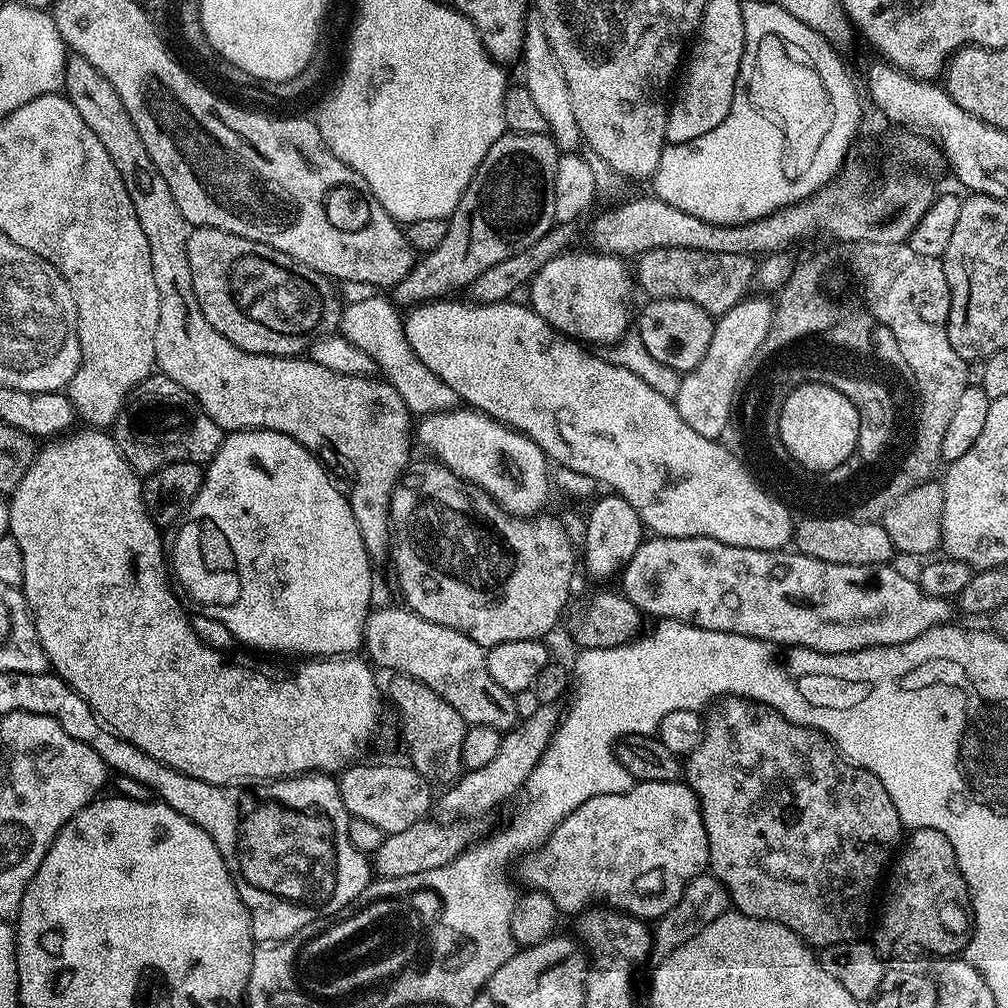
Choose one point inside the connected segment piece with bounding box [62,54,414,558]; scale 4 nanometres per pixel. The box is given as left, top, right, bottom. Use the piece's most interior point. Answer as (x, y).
(357, 426)

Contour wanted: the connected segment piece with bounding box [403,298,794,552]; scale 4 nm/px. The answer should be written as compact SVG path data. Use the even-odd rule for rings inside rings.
M445 298L443 300L429 300L426 304L415 305L409 316L403 317L406 341L410 344L411 350L418 356L422 363L434 372L454 392L467 407L483 412L485 416L491 416L500 424L507 424L508 427L528 436L535 444L543 450L545 457L553 465L569 472L578 474L590 474L605 489L611 490L615 495L626 498L630 506L638 514L645 529L651 530L657 536L673 536L674 538L686 538L687 536L705 536L714 538L718 542L726 542L730 546L742 546L750 550L766 550L774 552L785 547L784 544L793 539L794 532L788 529L788 516L784 516L784 508L780 504L772 504L767 496L761 495L756 490L753 473L748 473L743 468L741 457L736 456L723 443L702 438L695 430L690 430L686 422L682 422L682 414L678 414L675 403L668 400L654 386L646 386L638 374L626 370L622 366L612 363L611 359L595 356L595 351L589 350L583 343L577 342L571 336L564 336L556 328L551 328L544 319L536 313L527 303L512 304L511 299L499 300L493 304L478 304L456 300L460 298Z

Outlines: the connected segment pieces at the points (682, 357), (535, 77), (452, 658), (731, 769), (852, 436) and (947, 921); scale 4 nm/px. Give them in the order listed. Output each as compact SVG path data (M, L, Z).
M649 299L647 303L640 312L638 335L642 338L642 346L650 350L650 358L681 374L694 370L694 366L706 358L706 350L710 350L710 338L714 338L712 315L702 310L702 306L685 300Z
M536 14L529 15L524 25L523 64L523 86L526 90L530 90L530 98L534 98L538 110L545 116L546 126L553 142L561 153L579 149L582 137L578 130L578 118L574 118L574 102L570 102L570 86L566 86L566 74L562 74L562 66L550 46L550 38L546 38L546 30L539 15Z
M407 606L400 608L373 607L364 623L363 647L368 648L367 659L373 665L393 668L396 674L403 674L422 682L434 694L438 694L458 714L462 714L465 725L490 726L505 733L516 727L516 701L494 678L486 666L486 655L466 634L438 626L424 620Z
M725 696L707 709L703 722L704 736L698 742L697 748L683 761L682 776L692 793L700 800L700 813L704 819L708 839L708 868L711 875L717 876L726 886L731 907L759 920L778 922L794 930L794 934L798 934L805 944L820 950L829 948L831 944L844 944L847 940L857 939L861 935L860 931L868 924L868 915L872 912L872 899L876 896L876 883L879 882L884 867L886 872L902 840L898 810L894 802L890 802L886 786L882 786L882 782L878 782L874 774L851 764L847 756L841 756L836 745L823 732L798 726L766 704L744 700L740 696Z
M806 383L798 386L781 406L780 436L786 450L810 472L825 473L842 465L857 450L859 412L846 395L830 385Z
M929 828L913 829L905 839L895 862L893 863L892 878L890 880L890 890L888 892L888 898L884 906L884 917L880 920L880 944L882 954L885 959L890 960L897 957L903 951L909 950L921 950L930 954L938 956L940 954L942 958L957 955L960 951L963 951L967 945L967 939L970 935L971 927L971 915L970 915L970 897L968 895L968 884L965 882L964 875L961 874L960 867L957 864L957 856L954 854L953 846L950 845L949 839L946 838L941 831L930 830Z

